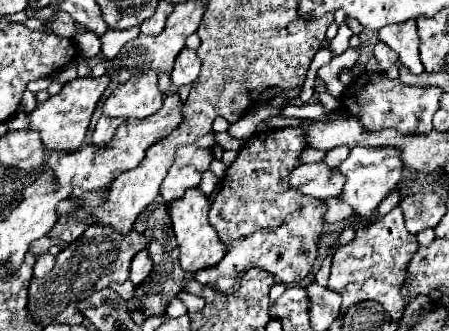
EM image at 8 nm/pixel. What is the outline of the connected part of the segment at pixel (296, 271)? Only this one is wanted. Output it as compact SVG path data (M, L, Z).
M295 127L259 131L245 141L237 161L227 169L221 183L221 191L208 214L209 223L215 227L219 238L226 245L227 253L223 261L217 263L217 267L197 271L193 275L195 281L219 293L233 293L235 289L239 289L241 275L251 267L269 271L277 281L285 285L299 283L309 275L313 261L317 257L317 239L323 227L325 205L319 199L299 195L299 191L291 191L291 187L287 187L287 175L291 173L291 167L299 165L297 157L305 147L307 145L303 143L303 135L299 135Z

